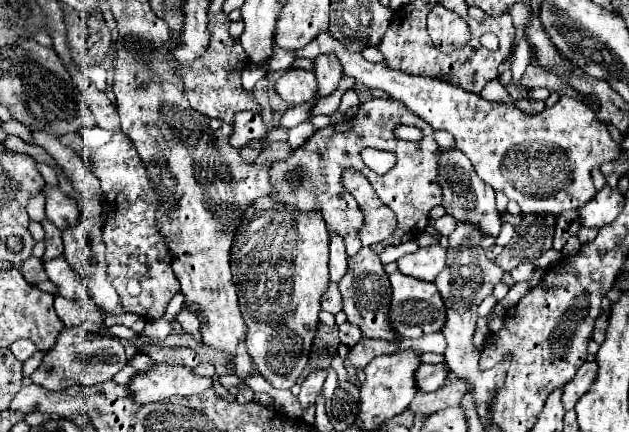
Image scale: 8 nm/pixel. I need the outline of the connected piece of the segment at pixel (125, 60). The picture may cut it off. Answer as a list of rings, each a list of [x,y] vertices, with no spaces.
[[[119,40],[113,92],[121,116],[121,130],[133,140],[145,166],[163,152],[171,174],[179,182],[175,190],[179,210],[171,216],[157,214],[159,230],[173,250],[173,272],[181,282],[185,306],[199,306],[203,344],[227,354],[227,370],[233,370],[237,346],[247,336],[229,264],[235,230],[255,198],[271,192],[269,166],[279,158],[287,158],[291,148],[287,142],[269,142],[263,138],[257,162],[253,162],[253,166],[241,162],[241,148],[229,144],[229,136],[233,134],[231,126],[205,118],[189,106],[181,92],[183,82],[169,68],[169,60],[173,58],[171,50],[173,40],[159,48],[149,64],[143,64],[135,54],[129,54]]]

